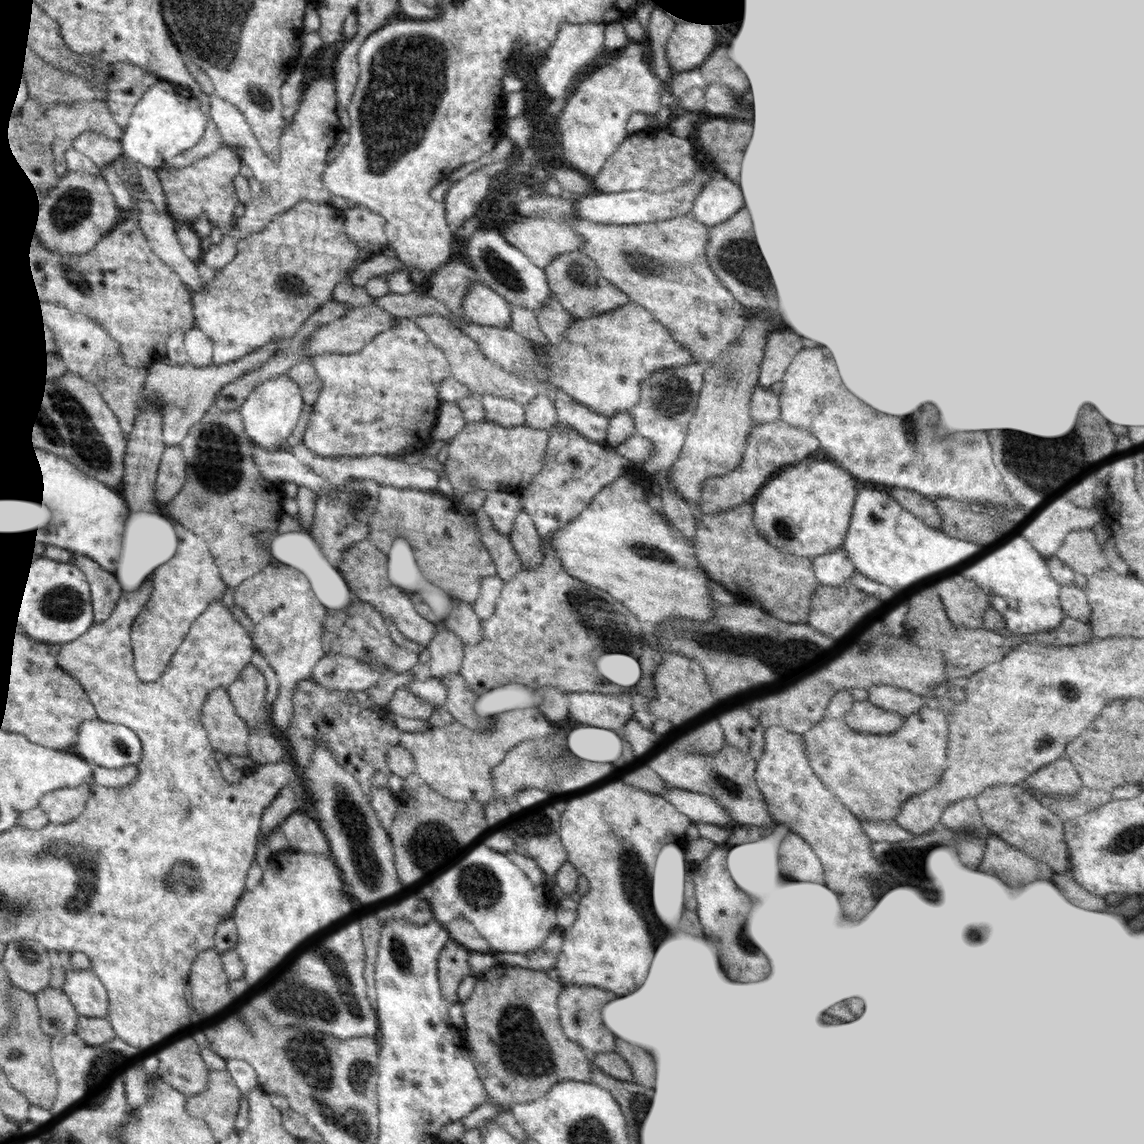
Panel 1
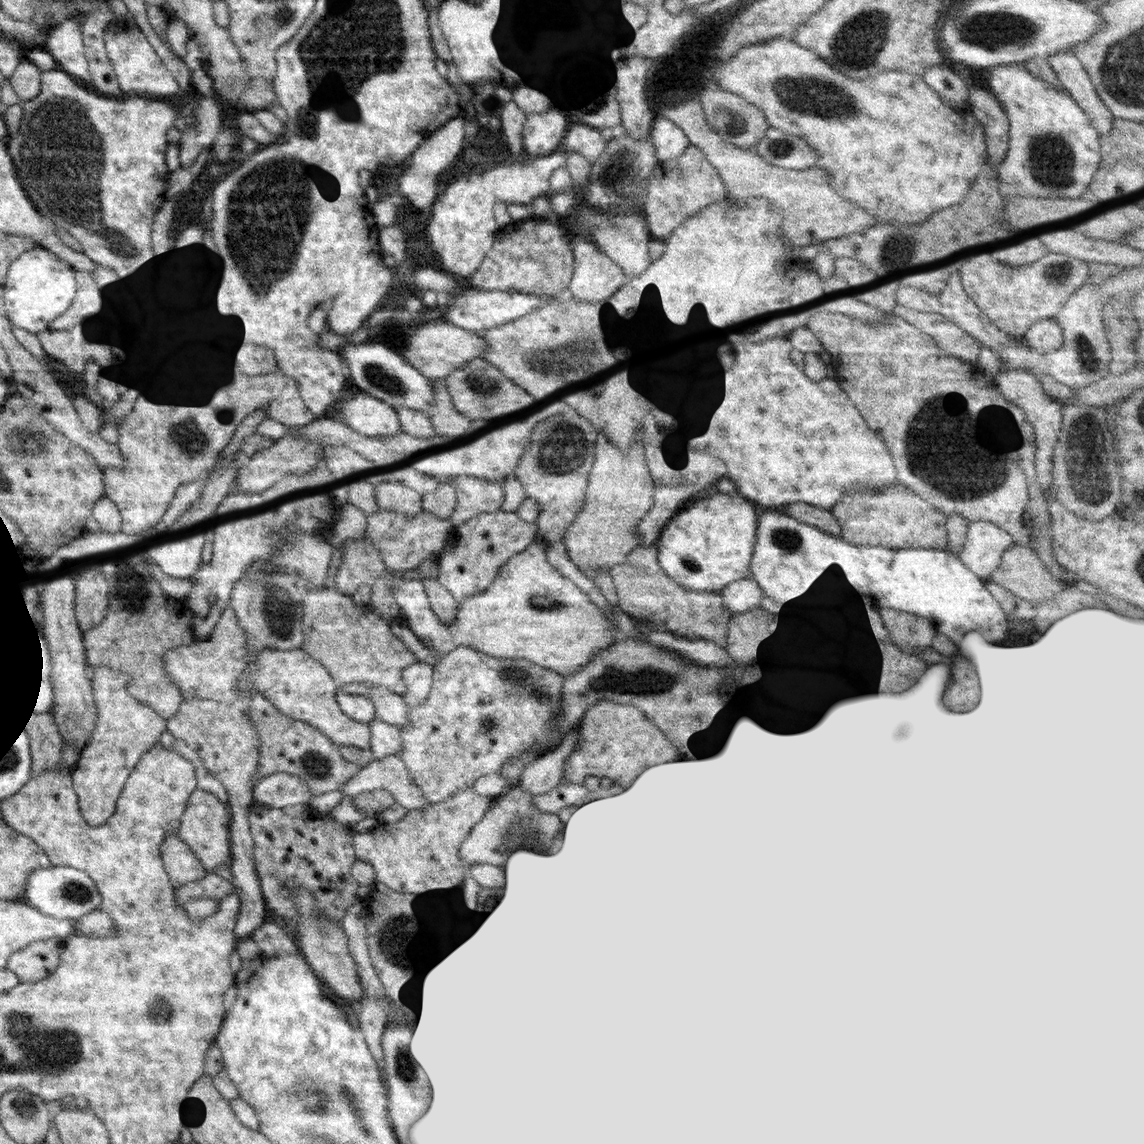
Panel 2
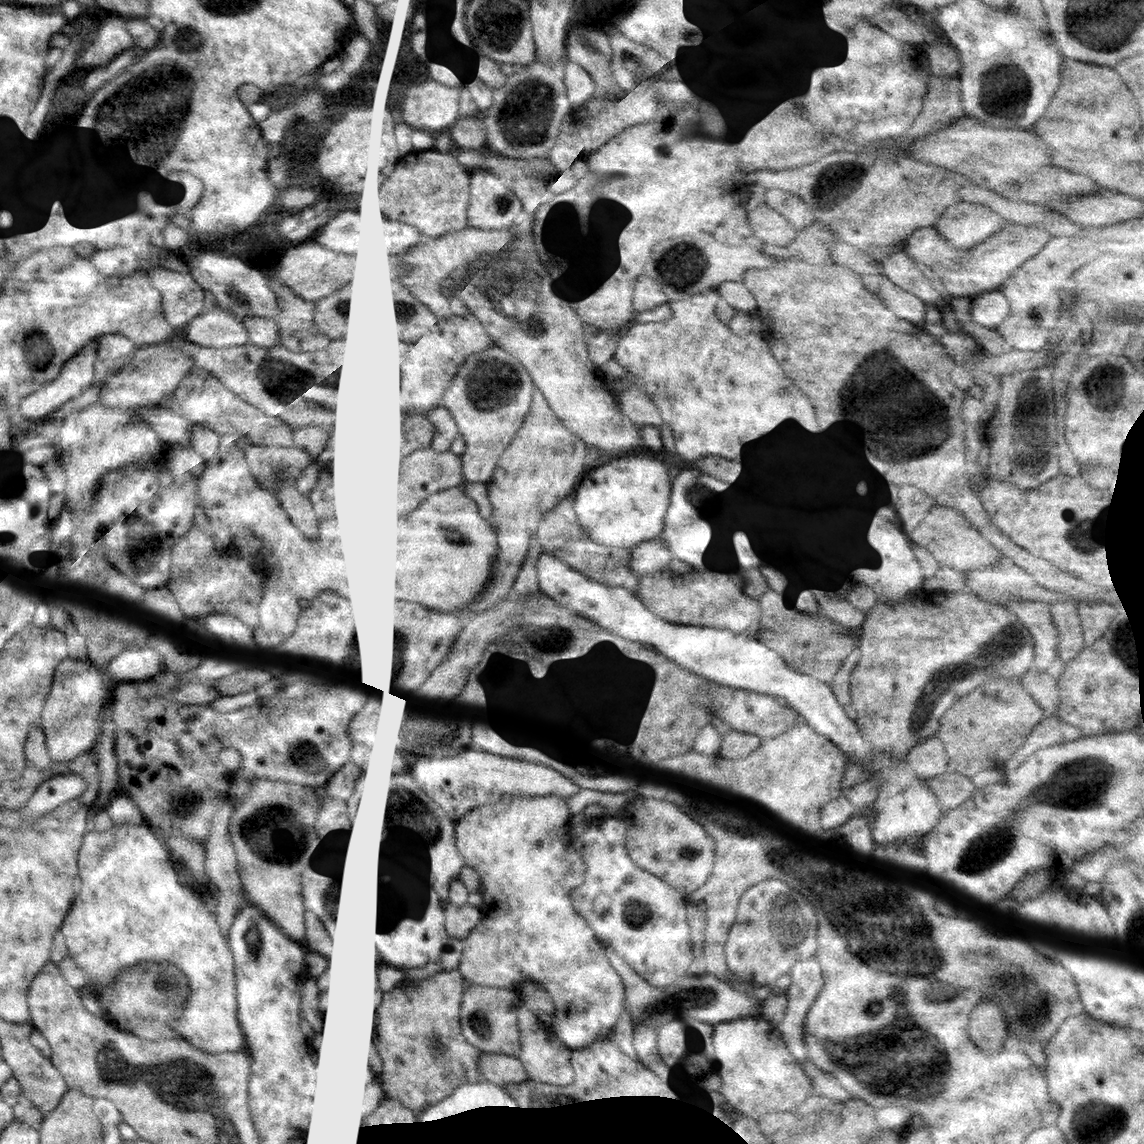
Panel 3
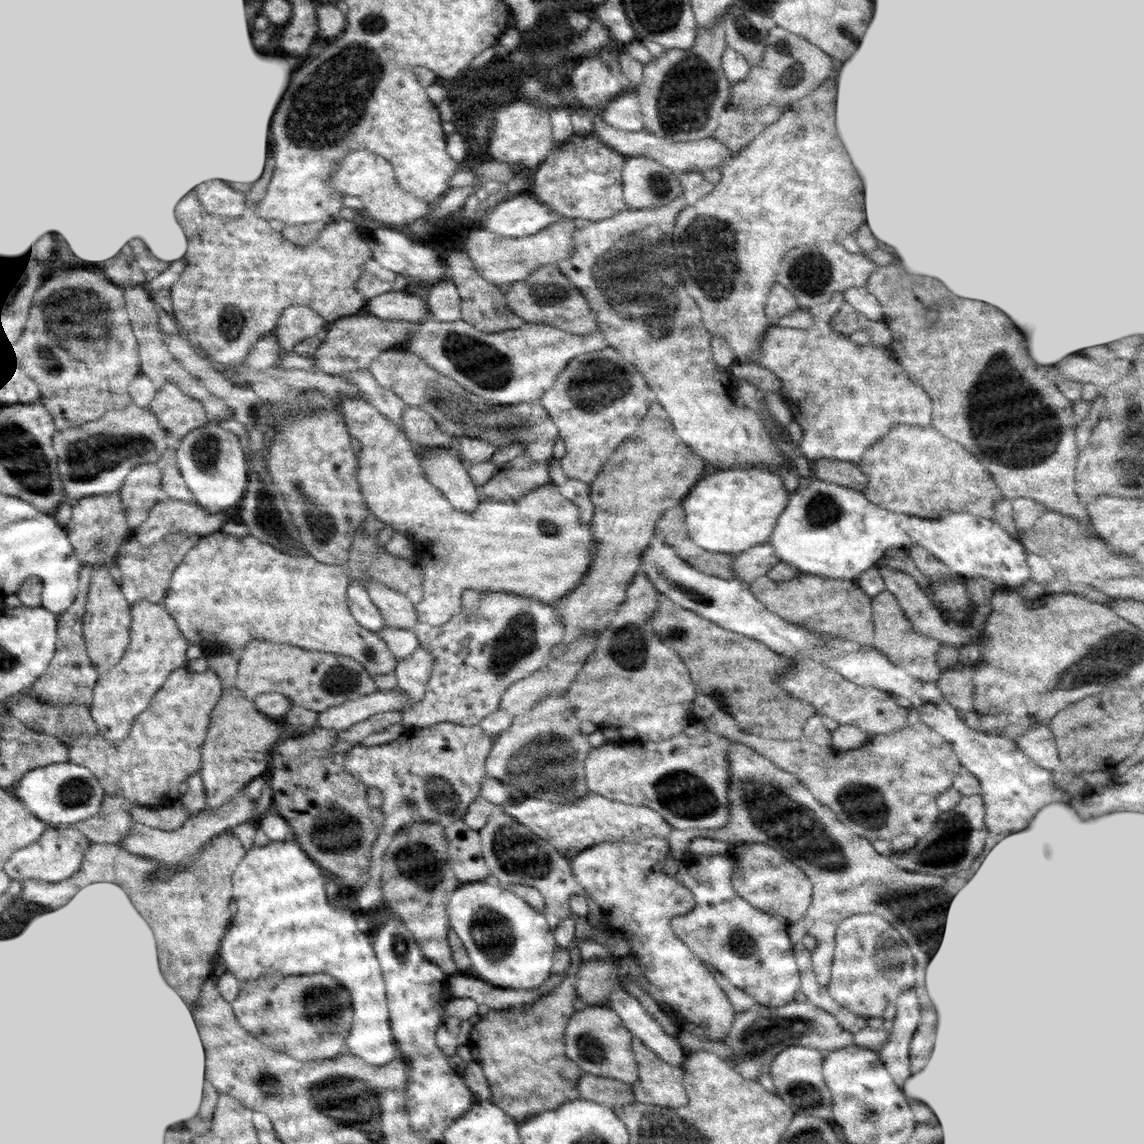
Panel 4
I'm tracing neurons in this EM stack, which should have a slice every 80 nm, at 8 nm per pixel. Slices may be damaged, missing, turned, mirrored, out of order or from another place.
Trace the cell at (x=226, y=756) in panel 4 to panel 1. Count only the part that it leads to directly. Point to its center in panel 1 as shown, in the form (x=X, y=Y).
(x=248, y=693)

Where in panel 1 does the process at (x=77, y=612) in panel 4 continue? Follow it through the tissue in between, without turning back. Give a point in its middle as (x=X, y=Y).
(x=107, y=589)

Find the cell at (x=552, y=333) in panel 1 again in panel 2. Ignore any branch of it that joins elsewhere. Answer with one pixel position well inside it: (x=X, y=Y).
(x=446, y=419)

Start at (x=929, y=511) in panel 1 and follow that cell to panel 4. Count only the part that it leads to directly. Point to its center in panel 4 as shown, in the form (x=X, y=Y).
(x=847, y=475)

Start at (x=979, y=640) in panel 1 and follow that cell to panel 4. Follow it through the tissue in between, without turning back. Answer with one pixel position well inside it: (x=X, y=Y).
(x=893, y=633)

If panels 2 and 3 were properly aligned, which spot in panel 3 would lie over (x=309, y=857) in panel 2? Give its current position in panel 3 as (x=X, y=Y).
(x=172, y=735)

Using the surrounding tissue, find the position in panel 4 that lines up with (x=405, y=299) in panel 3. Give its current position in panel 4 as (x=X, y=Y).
(x=546, y=280)

